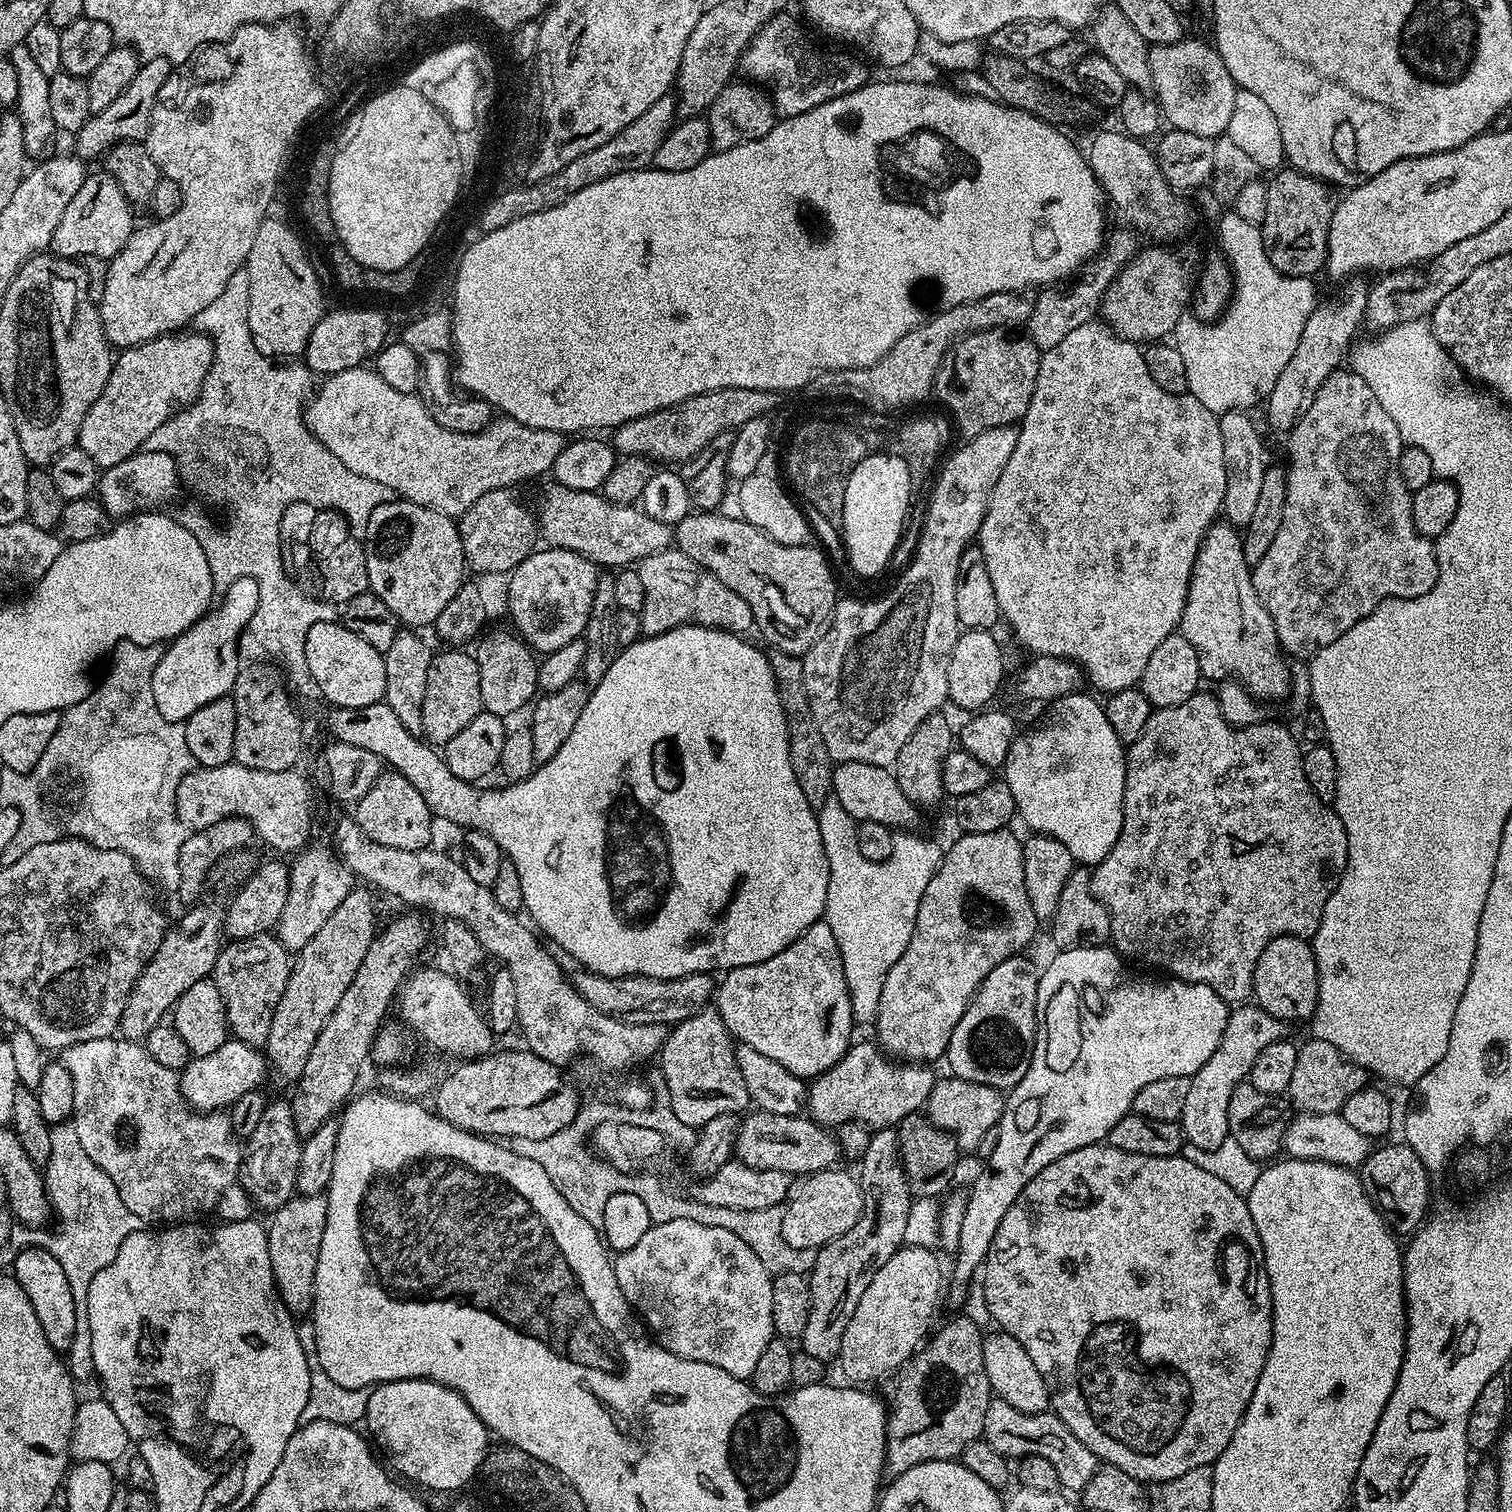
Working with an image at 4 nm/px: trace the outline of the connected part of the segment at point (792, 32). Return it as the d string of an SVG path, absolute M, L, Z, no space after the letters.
M777 14L761 26L756 37L746 46L738 68L741 73L744 71L745 81L763 86L773 93L780 92L778 108L784 116L797 116L869 83L869 65L863 59L855 60L851 56L853 53L848 52L819 52L812 45L811 38L788 14Z

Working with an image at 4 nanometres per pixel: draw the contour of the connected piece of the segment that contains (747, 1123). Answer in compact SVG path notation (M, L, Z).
M752 1110L740 1121L734 1156L751 1168L782 1170L793 1178L807 1178L814 1172L831 1169L837 1163L835 1160L840 1160L842 1155L835 1135L807 1115L787 1116Z

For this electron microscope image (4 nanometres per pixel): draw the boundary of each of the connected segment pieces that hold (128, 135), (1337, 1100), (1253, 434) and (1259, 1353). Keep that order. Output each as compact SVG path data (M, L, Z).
M166 58L145 59L140 65L138 74L134 74L134 82L130 82L130 86L126 86L126 90L118 94L116 101L106 106L106 110L93 112L79 132L75 133L75 155L85 162L99 161L104 153L109 152L116 144L127 140L143 141L152 121L152 112L158 107L159 100L156 99L159 98L160 91L167 86L172 72L174 66Z
M1308 1038L1303 1045L1299 1045L1294 1074L1290 1077L1290 1086L1286 1093L1291 1107L1297 1113L1330 1114L1339 1113L1341 1106L1358 1090L1369 1087L1370 1073L1362 1066L1342 1054L1338 1046L1330 1046L1330 1042Z
M1233 410L1220 416L1220 429L1224 443L1224 461L1226 462L1226 494L1222 516L1237 530L1243 530L1254 515L1262 487L1262 474L1266 474L1270 460L1264 457L1264 444L1260 441L1260 432L1244 410Z
M1107 1142L1082 1146L1070 1154L1062 1154L1062 1158L1058 1158L1058 1162L1050 1162L1050 1166L1046 1166L1046 1170L1042 1170L1042 1174L1030 1178L1026 1190L1022 1190L1022 1194L1018 1194L1018 1198L1014 1198L1014 1206L1010 1206L1010 1210L1006 1210L1006 1218L1002 1218L1002 1223L998 1225L998 1231L994 1234L994 1242L990 1242L988 1257L984 1259L983 1276L984 1304L988 1307L993 1322L996 1323L995 1327L1007 1335L1012 1335L1026 1348L1026 1353L1030 1354L1035 1369L1041 1374L1045 1380L1045 1386L1048 1387L1051 1411L1068 1427L1070 1434L1074 1434L1074 1438L1078 1438L1078 1442L1082 1442L1093 1452L1097 1461L1113 1464L1118 1470L1126 1470L1126 1474L1130 1474L1130 1478L1135 1480L1160 1486L1165 1480L1178 1478L1178 1474L1186 1474L1186 1470L1198 1470L1198 1466L1215 1464L1217 1458L1222 1454L1222 1450L1226 1450L1230 1438L1234 1438L1234 1430L1238 1430L1238 1422L1242 1422L1242 1418L1246 1414L1246 1406L1250 1406L1250 1398L1254 1398L1258 1378L1262 1378L1262 1366L1266 1366L1266 1358L1270 1354L1272 1291L1264 1265L1262 1242L1258 1238L1254 1218L1250 1218L1248 1201L1241 1193L1230 1190L1230 1186L1226 1186L1226 1182L1222 1182L1222 1178L1210 1174L1210 1170L1202 1170L1202 1166L1190 1162L1183 1154L1166 1158L1150 1158L1146 1154L1126 1154L1126 1150L1118 1150L1113 1144Z

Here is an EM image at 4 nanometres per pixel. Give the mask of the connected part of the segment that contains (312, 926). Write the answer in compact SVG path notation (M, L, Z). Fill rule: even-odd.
M305 847L290 864L286 906L282 906L282 918L278 918L274 929L276 939L289 954L300 952L302 946L322 930L322 922L342 906L342 898L354 887L352 872L340 861L339 855L312 847Z

